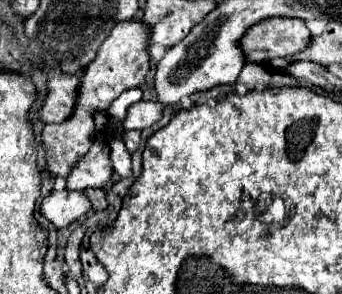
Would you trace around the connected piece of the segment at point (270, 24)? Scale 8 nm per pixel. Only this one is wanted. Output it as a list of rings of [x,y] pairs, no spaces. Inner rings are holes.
[[[272,17],[256,23],[242,39],[242,49],[248,61],[264,63],[276,57],[290,57],[308,49],[312,33],[302,19]],[[254,53],[262,57],[254,57]]]

